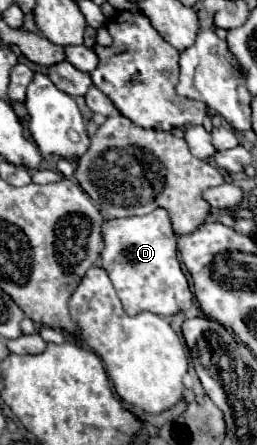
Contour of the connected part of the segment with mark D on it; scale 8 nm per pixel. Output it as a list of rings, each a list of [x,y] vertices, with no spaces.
[[[155,209],[143,217],[109,219],[103,223],[103,251],[101,267],[107,271],[113,287],[123,303],[125,313],[137,315],[151,311],[163,317],[187,311],[193,305],[189,281],[177,257],[177,235],[165,209]]]

